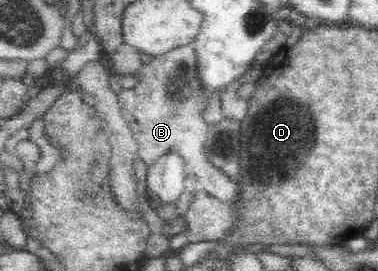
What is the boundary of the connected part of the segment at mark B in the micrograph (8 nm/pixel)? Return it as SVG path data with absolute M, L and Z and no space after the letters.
M194 42L171 48L159 55L151 55L148 61L144 61L140 65L134 76L138 78L138 83L133 88L122 89L122 93L118 93L117 96L121 117L136 141L136 154L148 165L164 156L172 154L177 156L184 166L185 177L196 177L196 186L199 189L208 191L211 196L215 196L223 202L231 203L236 198L237 182L226 177L204 154L204 144L208 136L208 128L210 128L204 118L204 112L210 106L212 92L215 90L200 77L198 55L196 55Z

